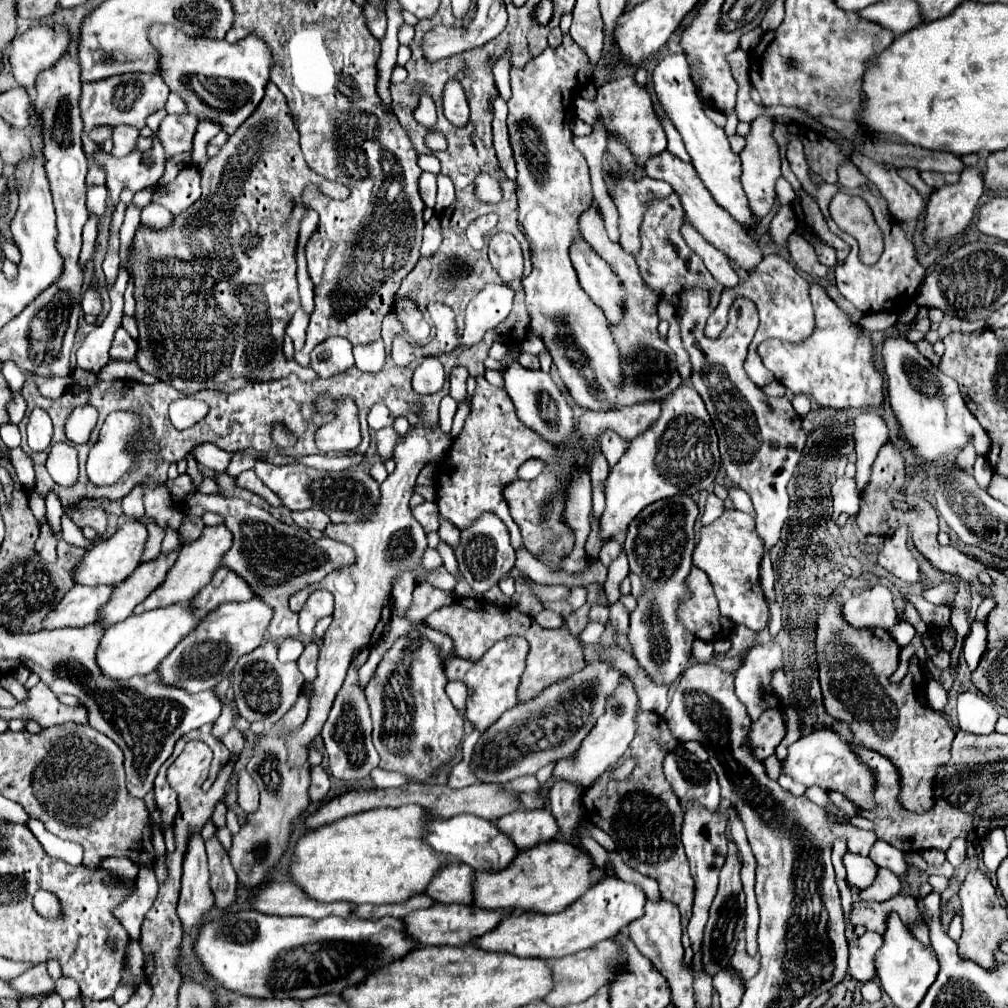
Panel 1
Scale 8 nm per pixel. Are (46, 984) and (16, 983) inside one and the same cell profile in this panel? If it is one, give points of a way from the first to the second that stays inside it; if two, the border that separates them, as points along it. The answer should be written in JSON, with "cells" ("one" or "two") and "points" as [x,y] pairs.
{"cells":"one","points":[[31,987]]}

